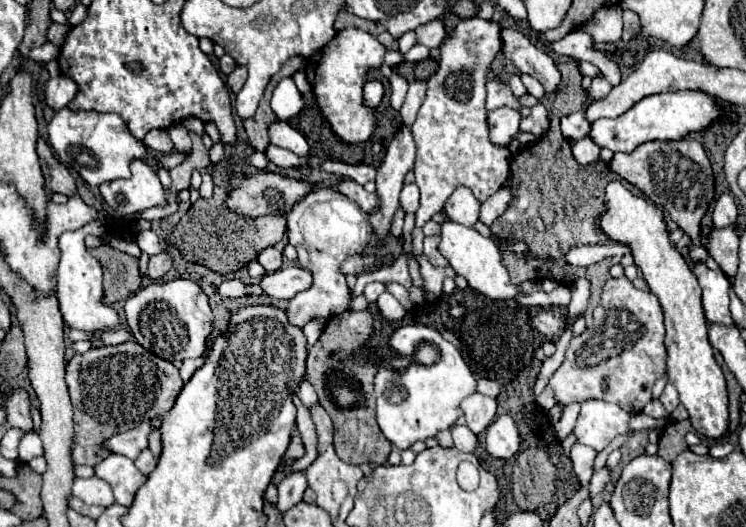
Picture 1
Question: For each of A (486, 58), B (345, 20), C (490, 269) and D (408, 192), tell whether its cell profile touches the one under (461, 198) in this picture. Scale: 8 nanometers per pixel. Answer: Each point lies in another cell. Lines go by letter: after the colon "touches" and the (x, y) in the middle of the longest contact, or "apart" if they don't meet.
A: touches (454, 190)
B: apart
C: touches (461, 224)
D: apart

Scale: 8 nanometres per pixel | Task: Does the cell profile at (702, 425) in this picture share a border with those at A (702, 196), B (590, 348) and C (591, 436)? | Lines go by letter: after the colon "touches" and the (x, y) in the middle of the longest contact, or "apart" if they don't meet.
A: touches (652, 202)
B: touches (663, 326)
C: apart

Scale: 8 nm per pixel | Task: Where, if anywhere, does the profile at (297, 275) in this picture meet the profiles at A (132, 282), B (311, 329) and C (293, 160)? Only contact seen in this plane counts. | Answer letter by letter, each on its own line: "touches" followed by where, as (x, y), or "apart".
A: apart
B: apart
C: apart

